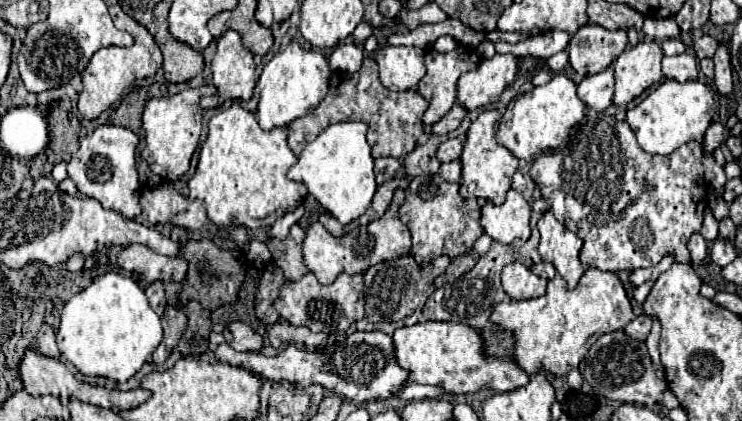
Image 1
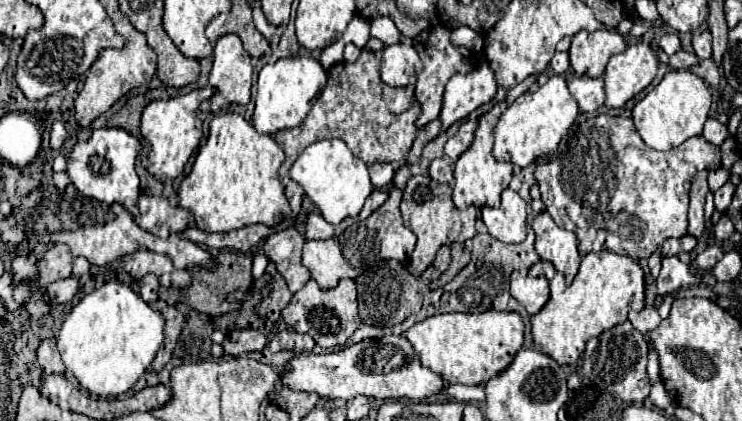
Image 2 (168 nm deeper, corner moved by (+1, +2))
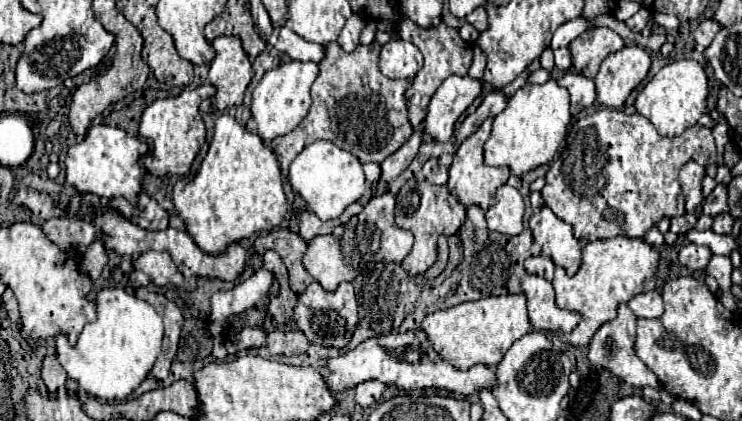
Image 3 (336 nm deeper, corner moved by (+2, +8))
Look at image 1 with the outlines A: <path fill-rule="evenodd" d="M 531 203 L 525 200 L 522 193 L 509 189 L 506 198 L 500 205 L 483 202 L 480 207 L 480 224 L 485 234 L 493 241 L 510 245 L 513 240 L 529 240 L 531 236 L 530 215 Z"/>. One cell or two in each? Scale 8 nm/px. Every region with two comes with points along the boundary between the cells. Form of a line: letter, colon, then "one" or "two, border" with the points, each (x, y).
A: one

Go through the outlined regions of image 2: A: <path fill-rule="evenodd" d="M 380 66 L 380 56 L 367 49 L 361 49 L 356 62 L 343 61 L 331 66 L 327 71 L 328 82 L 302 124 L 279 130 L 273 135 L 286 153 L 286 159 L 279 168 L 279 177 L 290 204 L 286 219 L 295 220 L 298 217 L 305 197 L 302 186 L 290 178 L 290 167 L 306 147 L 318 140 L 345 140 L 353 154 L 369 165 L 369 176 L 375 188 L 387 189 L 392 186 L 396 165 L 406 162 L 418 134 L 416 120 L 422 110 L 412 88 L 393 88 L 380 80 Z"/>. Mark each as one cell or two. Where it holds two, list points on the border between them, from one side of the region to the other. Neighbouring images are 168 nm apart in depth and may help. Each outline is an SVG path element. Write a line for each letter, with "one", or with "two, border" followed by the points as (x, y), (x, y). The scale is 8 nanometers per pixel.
A: two, border (396, 164), (388, 161), (376, 161), (369, 165)

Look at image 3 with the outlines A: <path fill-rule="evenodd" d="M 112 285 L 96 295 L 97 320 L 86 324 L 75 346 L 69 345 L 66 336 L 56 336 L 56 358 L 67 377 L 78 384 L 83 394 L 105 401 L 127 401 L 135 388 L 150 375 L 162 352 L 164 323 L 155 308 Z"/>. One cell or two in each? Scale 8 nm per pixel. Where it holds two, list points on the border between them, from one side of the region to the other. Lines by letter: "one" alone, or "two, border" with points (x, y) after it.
A: one

